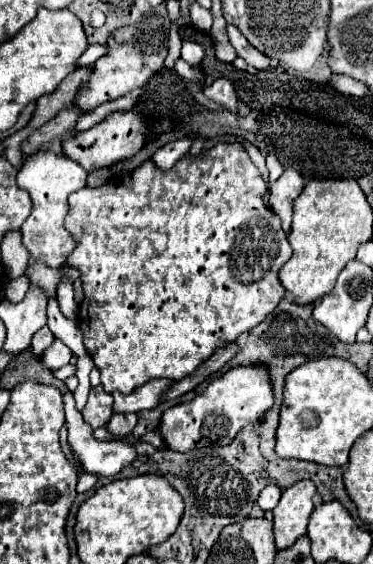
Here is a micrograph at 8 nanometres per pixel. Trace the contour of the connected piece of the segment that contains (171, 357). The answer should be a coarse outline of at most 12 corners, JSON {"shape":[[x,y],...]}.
{"shape":[[238,142],[70,194],[102,386],[180,380],[286,296]]}

